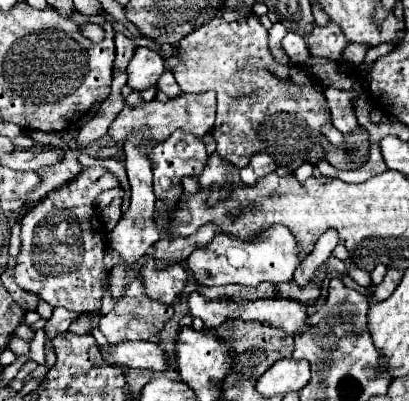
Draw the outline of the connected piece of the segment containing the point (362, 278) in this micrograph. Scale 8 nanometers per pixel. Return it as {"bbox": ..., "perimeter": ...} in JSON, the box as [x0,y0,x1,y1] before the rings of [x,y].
{"bbox":[346,263,372,287],"perimeter":[[[346,263],[346,267],[348,267],[350,277],[352,277],[358,285],[364,285],[364,287],[370,287],[370,285],[372,285],[372,277],[370,277],[370,273],[364,273],[364,271],[358,269],[354,263]]]}

